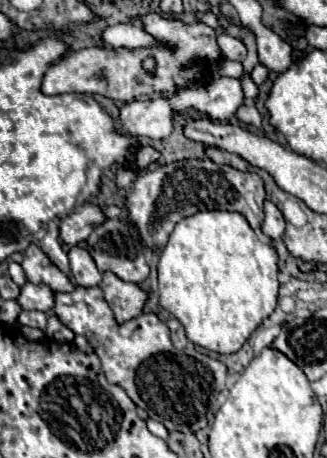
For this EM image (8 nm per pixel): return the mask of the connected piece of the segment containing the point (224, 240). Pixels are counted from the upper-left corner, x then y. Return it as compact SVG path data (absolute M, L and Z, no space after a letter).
M206 210L206 212L196 212L188 218L182 218L172 234L170 234L170 240L168 244L164 246L162 254L160 254L160 260L158 260L158 298L160 298L160 306L164 310L168 310L172 316L176 316L184 330L186 330L186 338L190 342L194 342L196 346L202 346L206 350L214 350L214 352L220 352L220 354L232 354L232 352L238 352L242 348L242 344L248 340L248 336L258 328L258 324L268 318L274 308L276 308L276 298L278 298L278 254L272 246L268 244L262 244L256 236L256 232L250 228L248 220L238 214L238 212L226 212L226 210Z

